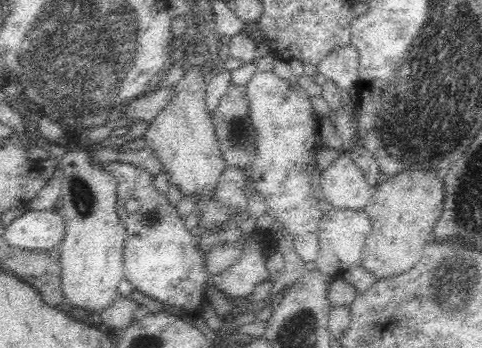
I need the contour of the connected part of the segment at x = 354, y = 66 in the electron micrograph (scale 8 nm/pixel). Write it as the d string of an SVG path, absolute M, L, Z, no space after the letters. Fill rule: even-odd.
M352 43L331 50L328 56L317 64L317 72L324 75L325 80L333 82L339 92L346 94L359 81L359 56Z

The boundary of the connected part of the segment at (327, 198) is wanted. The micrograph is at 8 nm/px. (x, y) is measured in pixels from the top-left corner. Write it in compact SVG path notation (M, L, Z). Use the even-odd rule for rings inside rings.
M343 151L338 159L321 172L320 188L325 206L338 210L363 210L370 202L373 191L364 173Z

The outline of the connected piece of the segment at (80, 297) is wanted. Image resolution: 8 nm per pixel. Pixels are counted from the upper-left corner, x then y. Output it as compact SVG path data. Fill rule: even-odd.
M72 150L60 160L63 183L58 214L63 219L65 234L60 249L62 303L97 312L106 310L118 295L120 282L125 279L123 252L127 238L117 210L116 179L90 162L91 150Z

